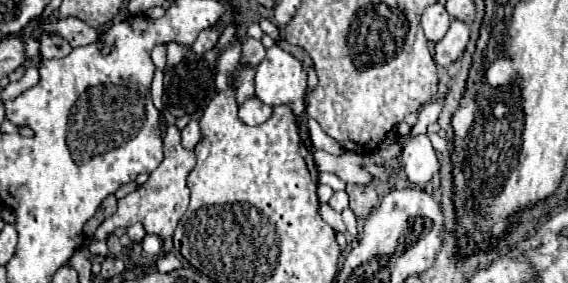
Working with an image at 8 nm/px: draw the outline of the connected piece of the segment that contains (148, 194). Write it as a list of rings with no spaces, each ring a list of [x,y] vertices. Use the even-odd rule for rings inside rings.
[[[167,126],[165,128],[165,140],[163,140],[163,150],[165,158],[163,162],[149,174],[149,180],[139,186],[135,192],[127,194],[125,198],[119,200],[117,212],[107,218],[89,237],[91,240],[106,240],[119,226],[131,226],[141,222],[147,230],[147,234],[157,234],[163,240],[171,238],[175,232],[175,226],[179,218],[185,214],[187,204],[189,204],[189,188],[187,188],[187,176],[195,166],[195,154],[191,150],[185,150],[181,146],[181,132],[177,126]]]

